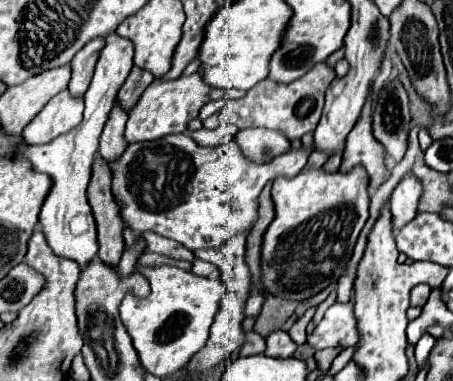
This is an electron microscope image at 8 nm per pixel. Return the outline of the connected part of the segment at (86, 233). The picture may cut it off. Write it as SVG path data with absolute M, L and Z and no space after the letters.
M118 33L104 37L104 47L100 49L96 71L92 77L92 85L84 95L84 119L82 123L72 129L66 135L56 137L50 143L44 145L18 145L16 159L28 159L32 163L34 171L48 173L52 179L52 189L42 205L40 211L40 227L46 235L48 245L54 249L56 255L68 257L78 261L80 267L84 267L88 261L92 261L98 253L98 241L96 241L96 221L92 217L92 209L88 205L86 187L92 177L92 163L98 155L98 139L102 133L102 127L108 119L108 113L112 109L114 97L128 77L132 69L132 57L134 57L134 45L132 41L126 41L124 37L118 37Z

